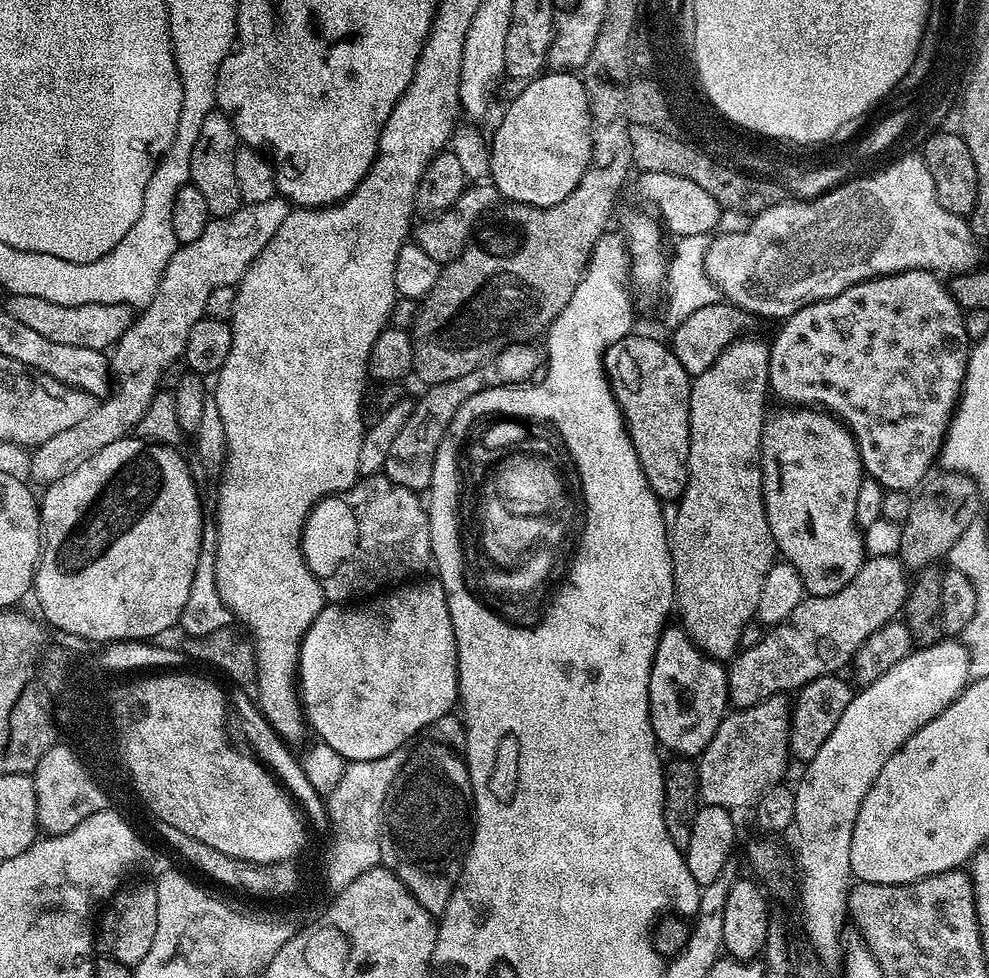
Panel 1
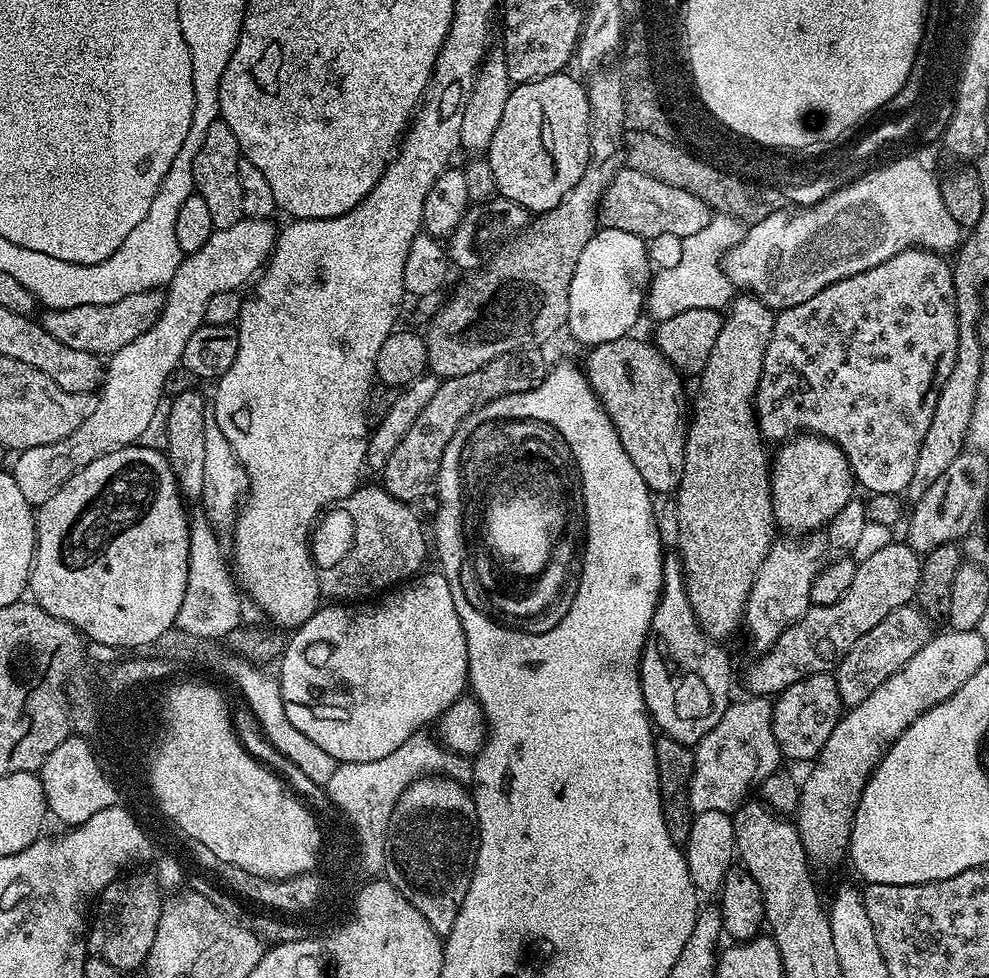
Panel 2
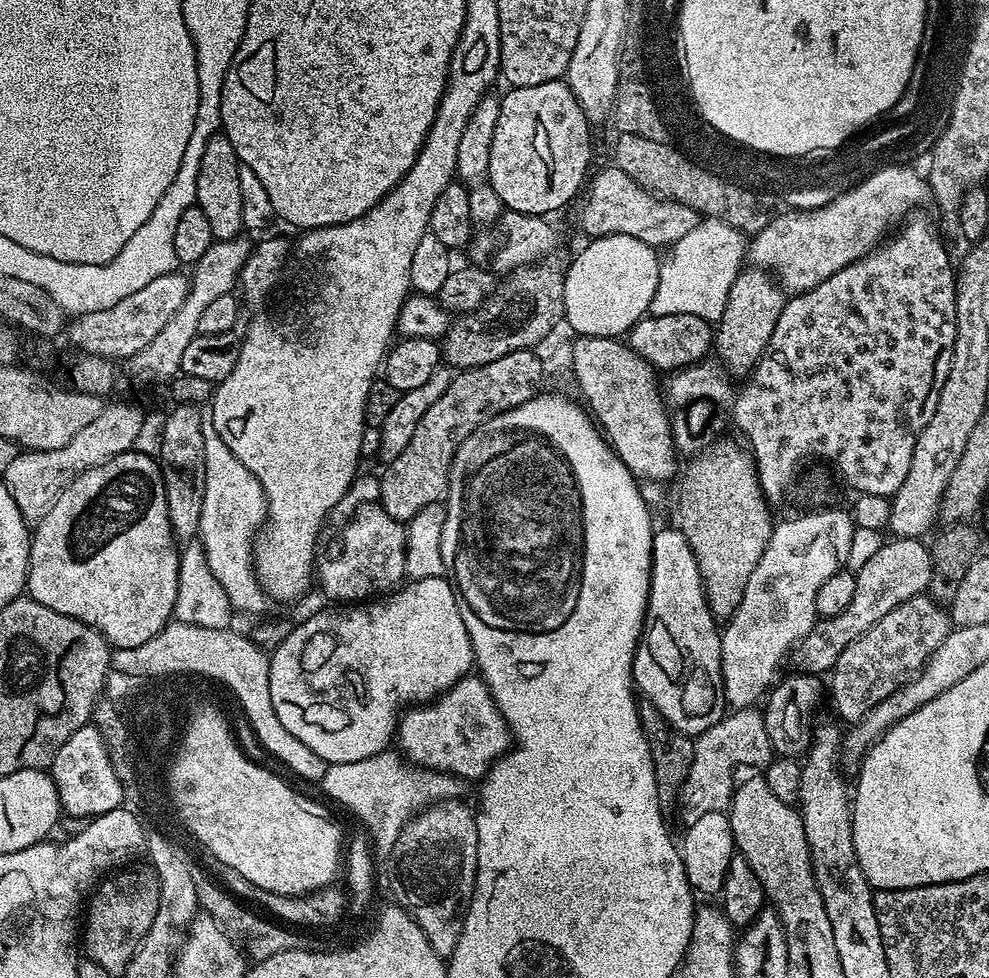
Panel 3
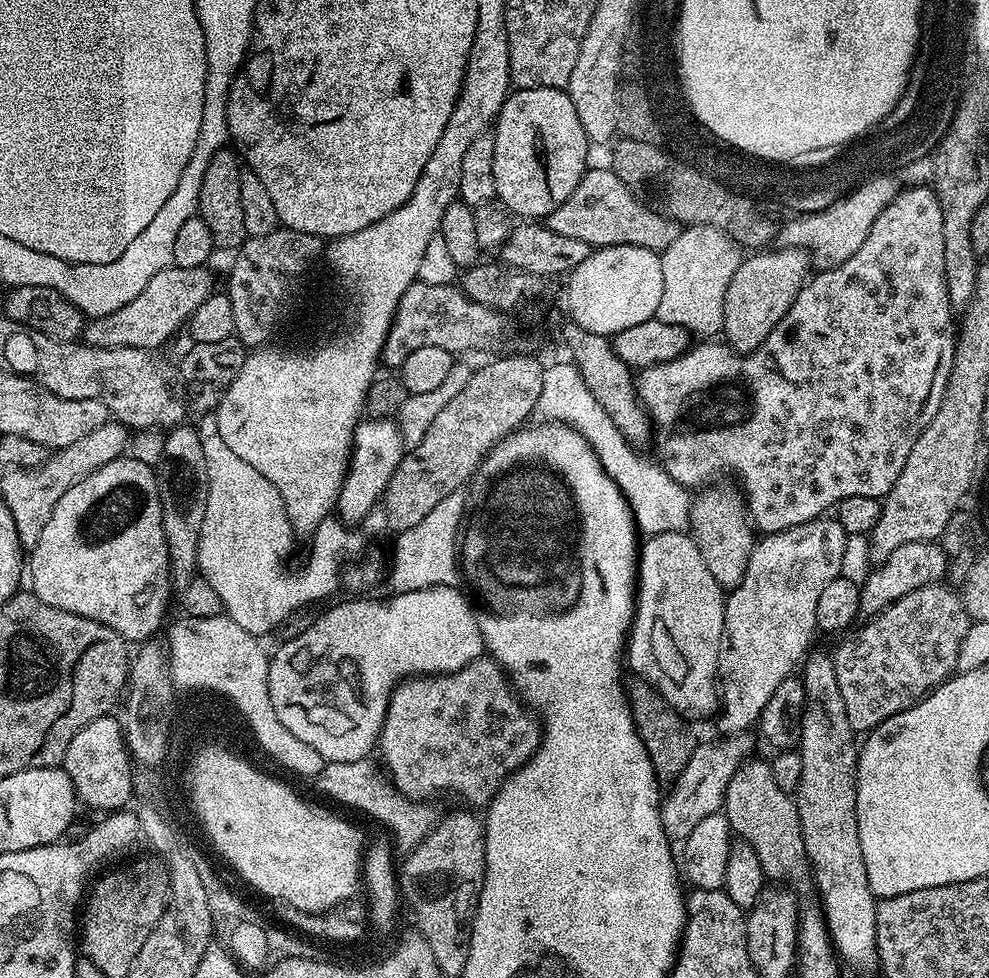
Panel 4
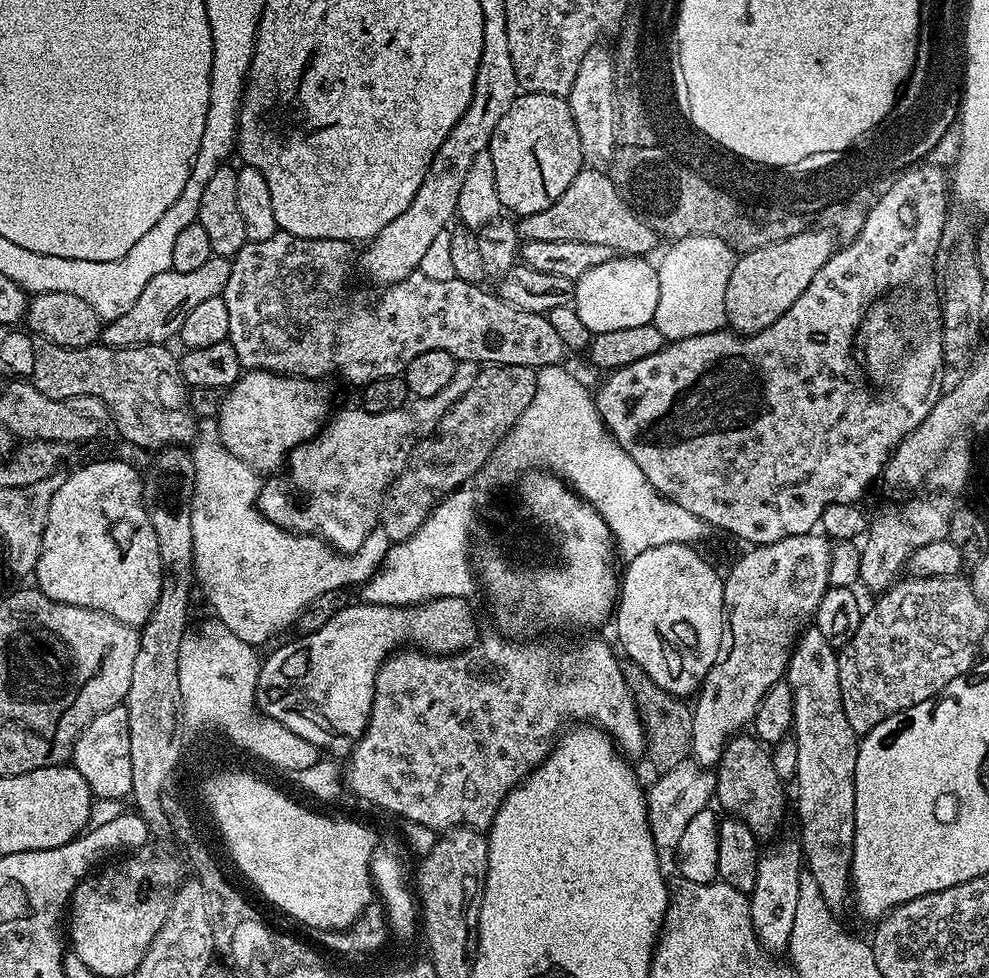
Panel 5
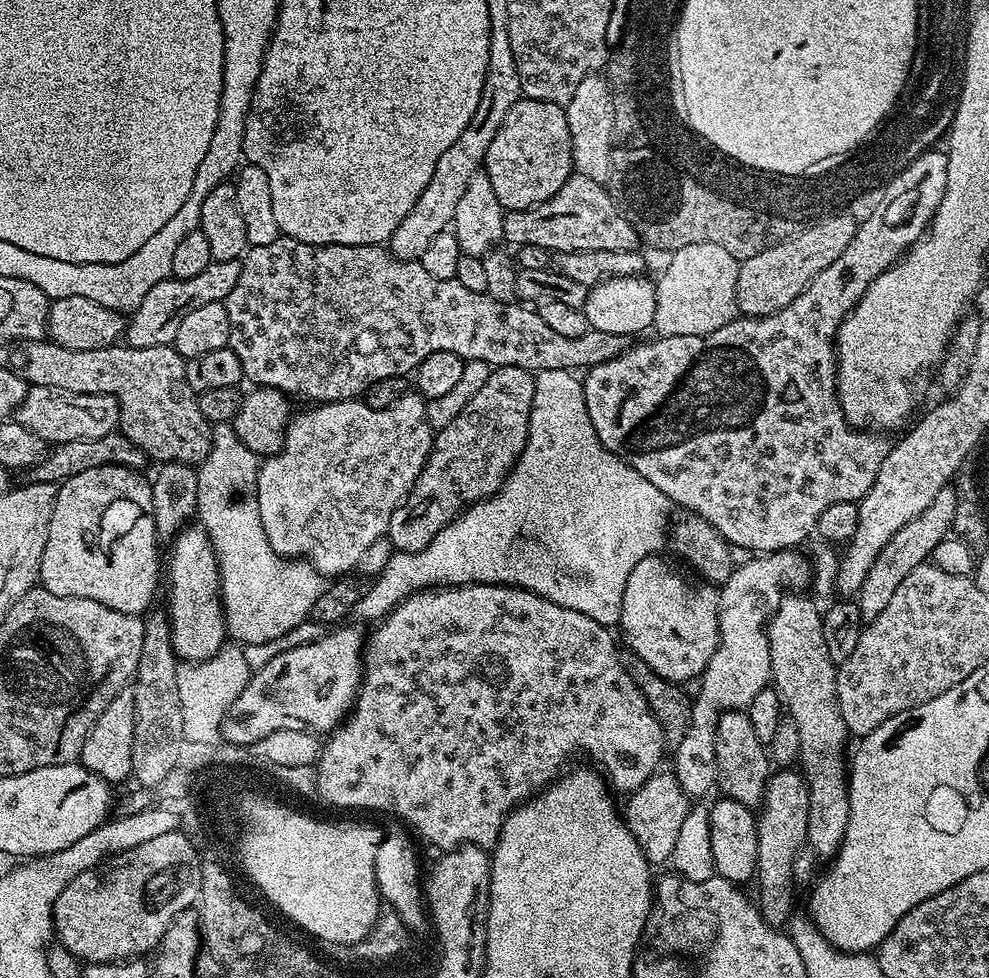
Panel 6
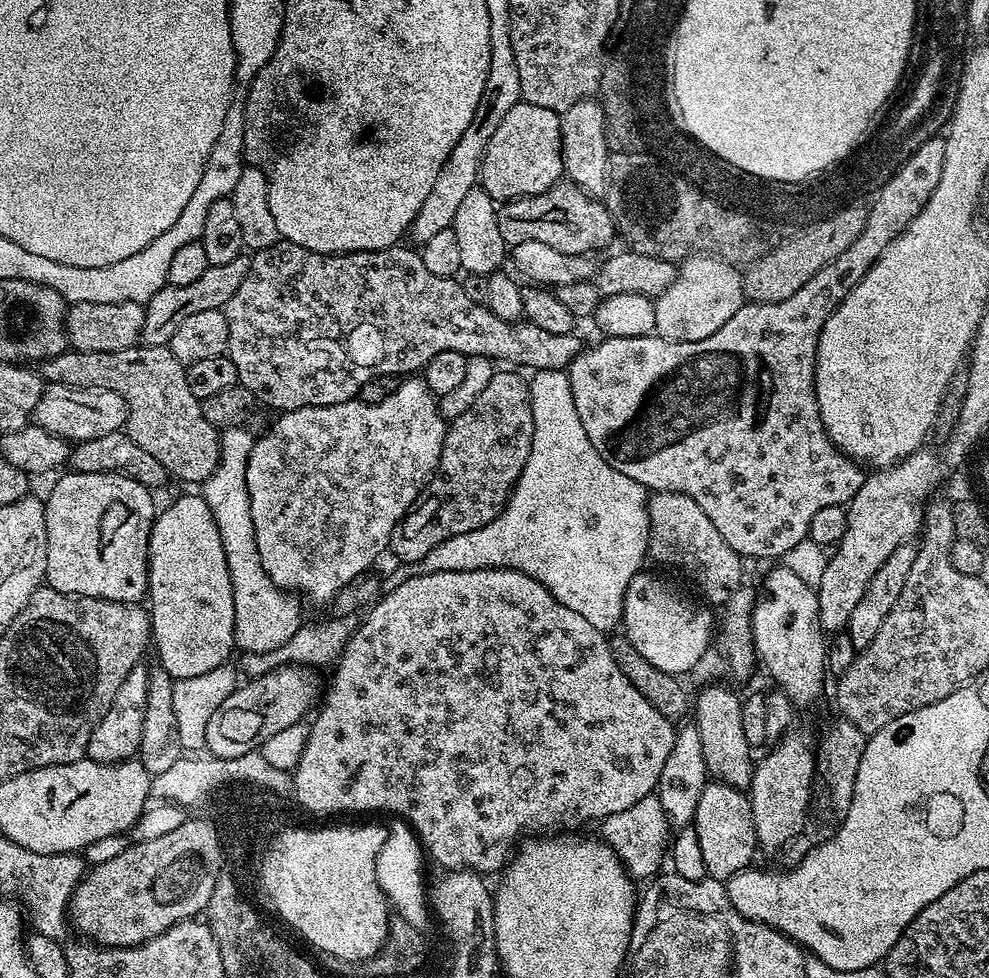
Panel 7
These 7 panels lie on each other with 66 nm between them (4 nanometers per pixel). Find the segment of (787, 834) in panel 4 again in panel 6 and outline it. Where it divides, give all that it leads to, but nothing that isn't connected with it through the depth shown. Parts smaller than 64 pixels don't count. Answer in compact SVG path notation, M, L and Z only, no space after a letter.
M747 711L720 713L720 721L716 723L716 788L727 799L742 802L742 806L753 810L764 803L764 791L770 775L770 757L765 741L754 734L750 726Z

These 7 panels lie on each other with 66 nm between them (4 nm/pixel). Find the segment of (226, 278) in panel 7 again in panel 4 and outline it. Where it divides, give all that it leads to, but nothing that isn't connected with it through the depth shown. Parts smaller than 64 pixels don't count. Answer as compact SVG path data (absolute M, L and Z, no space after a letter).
M171 267L154 274L150 282L146 282L142 294L131 302L126 302L114 314L93 316L87 321L82 333L83 343L95 348L146 348L160 350L160 347L187 325L188 319L202 306L207 296L214 291L212 276L207 267L178 268Z

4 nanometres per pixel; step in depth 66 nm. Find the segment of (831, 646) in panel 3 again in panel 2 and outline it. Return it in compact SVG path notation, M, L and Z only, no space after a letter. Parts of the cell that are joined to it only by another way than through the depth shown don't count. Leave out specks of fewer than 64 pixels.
M905 542L884 544L874 549L864 561L861 559L857 563L854 582L850 582L850 590L846 590L841 600L830 606L812 604L800 621L782 633L778 642L755 657L757 660L744 676L747 691L753 696L772 698L786 690L786 686L794 686L794 682L802 682L807 676L835 673L850 646L854 646L866 630L874 630L886 614L915 601L920 561L921 557Z

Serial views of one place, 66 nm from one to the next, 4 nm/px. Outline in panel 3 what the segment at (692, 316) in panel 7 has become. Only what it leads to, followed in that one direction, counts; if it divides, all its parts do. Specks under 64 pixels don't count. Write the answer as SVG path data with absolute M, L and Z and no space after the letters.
M703 217L698 226L690 230L689 234L680 238L678 243L671 247L670 252L672 252L670 260L668 261L666 258L661 261L658 290L649 308L651 315L697 314L698 317L708 323L717 323L725 310L730 287L733 286L744 266L740 258L740 254L742 254L742 238L734 230L726 228L724 221Z

